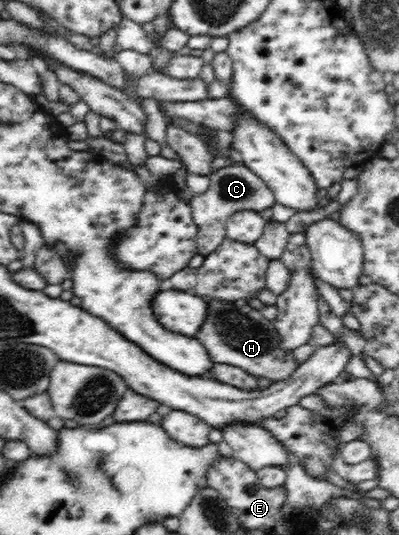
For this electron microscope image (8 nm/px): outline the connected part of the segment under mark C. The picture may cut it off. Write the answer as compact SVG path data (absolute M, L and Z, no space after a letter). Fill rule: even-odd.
M242 163L220 168L212 172L209 179L208 189L204 193L192 196L188 202L192 220L198 226L198 233L195 237L196 247L204 256L216 251L218 245L224 241L226 221L233 213L248 209L260 212L276 205L272 190Z

